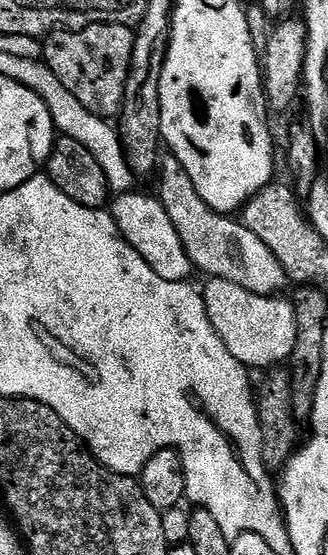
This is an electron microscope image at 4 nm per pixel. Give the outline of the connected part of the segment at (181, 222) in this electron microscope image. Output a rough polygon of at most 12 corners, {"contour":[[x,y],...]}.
{"contour":[[171,154],[159,198],[198,273],[284,293],[279,258]]}

